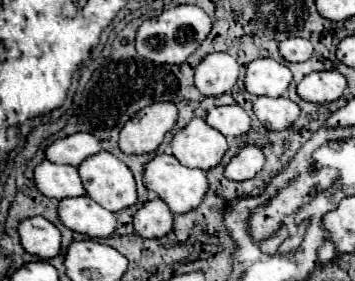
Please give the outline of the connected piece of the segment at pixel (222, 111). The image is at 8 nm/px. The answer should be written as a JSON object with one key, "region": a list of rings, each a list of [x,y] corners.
{"region":[[[237,104],[233,106],[215,106],[207,112],[205,122],[213,128],[217,128],[223,136],[233,138],[233,136],[241,136],[245,132],[249,132],[251,128],[251,120],[245,114],[245,110]]]}

